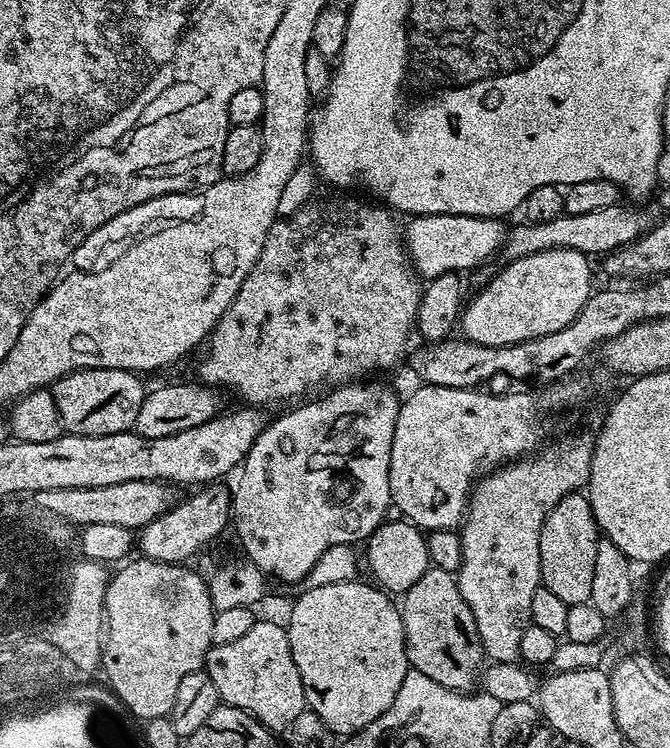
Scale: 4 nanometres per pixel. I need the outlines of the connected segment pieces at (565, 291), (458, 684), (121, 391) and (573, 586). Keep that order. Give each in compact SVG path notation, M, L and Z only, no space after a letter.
M555 248L554 250L542 250L538 254L530 254L529 256L523 256L517 260L505 263L504 269L489 282L488 286L481 292L480 296L476 297L468 307L463 311L463 314L459 317L458 324L462 329L464 327L463 335L469 340L473 340L475 344L485 344L486 346L506 346L507 344L517 344L523 340L537 340L540 336L546 334L554 334L558 330L562 330L566 326L570 326L570 322L574 322L576 315L582 310L582 306L586 306L588 297L592 295L594 291L594 285L592 285L592 264L593 261L589 257L582 255L578 250L568 250L566 248Z
M428 567L426 574L422 574L410 590L403 592L398 607L410 668L421 671L450 691L467 694L475 684L477 687L486 657L474 614L458 590L455 575L441 568Z
M87 368L66 374L50 388L63 431L74 436L105 436L135 429L146 391L140 380L137 373L121 368Z
M583 491L572 492L546 518L540 531L538 558L540 559L540 582L543 588L551 590L562 602L586 604L591 601L590 589L594 583L594 561L598 555L598 542L602 533L596 526L596 519L587 495Z

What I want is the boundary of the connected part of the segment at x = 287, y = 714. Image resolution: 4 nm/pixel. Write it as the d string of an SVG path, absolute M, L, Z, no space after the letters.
M257 619L249 632L235 642L213 644L208 652L206 671L214 682L221 701L231 708L249 712L261 724L273 730L283 730L306 710L304 687L294 666L294 654L290 650L288 630L283 623Z

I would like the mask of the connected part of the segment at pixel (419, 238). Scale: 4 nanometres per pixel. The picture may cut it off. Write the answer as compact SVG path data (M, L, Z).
M434 214L433 216L414 216L407 222L408 229L405 232L403 229L402 240L406 245L406 252L410 257L415 275L425 281L438 278L444 272L464 274L467 268L476 268L479 264L486 263L504 246L505 221L494 216Z

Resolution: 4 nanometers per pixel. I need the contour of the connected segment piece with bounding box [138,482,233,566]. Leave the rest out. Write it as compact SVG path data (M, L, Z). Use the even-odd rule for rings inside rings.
M212 482L201 487L189 500L177 503L157 520L138 532L138 552L145 560L157 560L163 564L184 564L195 552L200 552L215 536L224 532L233 519L233 493L223 488L223 483Z

